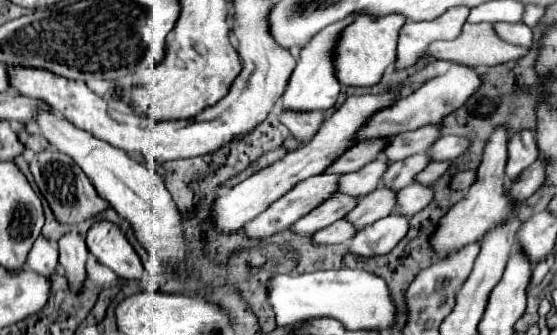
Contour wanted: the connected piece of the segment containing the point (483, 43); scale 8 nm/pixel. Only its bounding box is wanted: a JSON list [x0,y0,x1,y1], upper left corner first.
[425,24,529,68]

